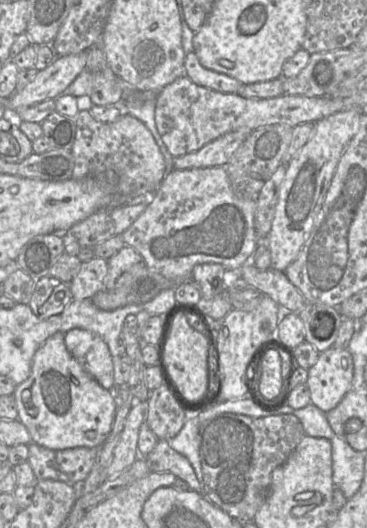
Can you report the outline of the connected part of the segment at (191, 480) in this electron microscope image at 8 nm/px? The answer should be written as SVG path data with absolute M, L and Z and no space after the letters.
M159 439L145 460L151 472L172 473L177 478L184 480L191 490L202 492L202 484L197 479L188 459L172 449L167 440Z

